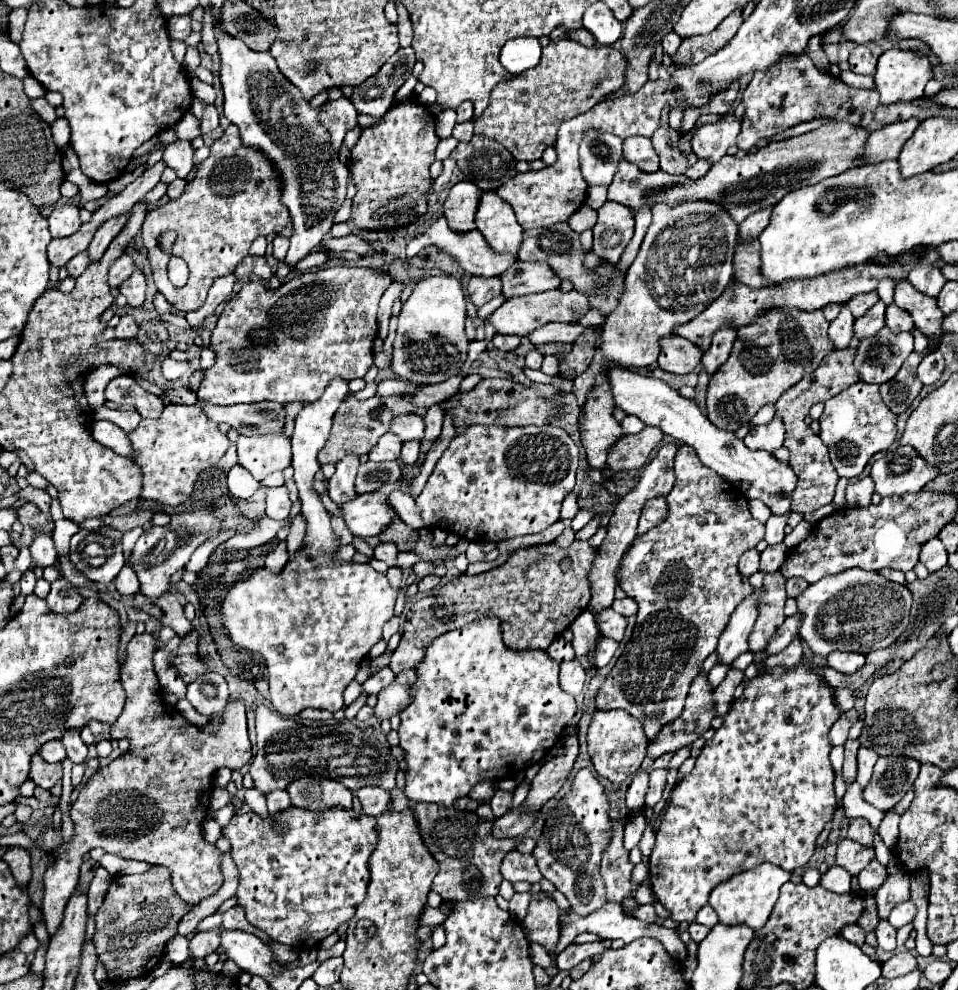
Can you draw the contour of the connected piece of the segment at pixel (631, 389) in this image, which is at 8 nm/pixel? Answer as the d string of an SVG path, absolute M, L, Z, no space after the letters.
M612 368L608 378L610 378L614 402L626 414L634 414L644 424L656 426L670 438L692 446L698 452L702 464L716 470L724 480L750 482L750 498L762 500L772 510L772 514L790 512L790 500L796 488L796 474L788 464L776 460L770 452L746 448L746 444L734 432L716 428L692 400L680 396L674 388L670 388L658 378L642 376L638 372L622 370L622 368Z

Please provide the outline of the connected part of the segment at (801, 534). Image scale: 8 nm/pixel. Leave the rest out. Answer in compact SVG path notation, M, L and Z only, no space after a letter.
M802 520L802 522L790 532L790 536L784 538L784 544L786 544L788 548L796 548L796 546L810 534L810 528L812 528L812 524L808 524L806 520Z

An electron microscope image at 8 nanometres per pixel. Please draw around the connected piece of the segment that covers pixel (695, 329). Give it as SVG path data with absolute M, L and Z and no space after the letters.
M876 262L854 264L854 268L840 268L838 272L826 272L826 276L814 276L810 280L786 280L786 284L782 284L782 286L770 286L770 288L760 288L760 290L754 290L754 288L744 286L744 284L734 284L734 298L732 298L732 288L726 288L724 294L718 300L714 300L700 316L674 328L674 334L694 342L702 352L706 352L706 348L710 348L710 344L712 344L714 332L722 324L734 324L736 328L740 328L740 326L750 324L754 318L758 318L762 312L766 312L770 308L816 310L816 308L824 308L830 302L846 304L850 298L854 298L858 294L866 294L866 292L876 290L878 280L882 280L882 278L892 278L894 282L906 280L908 272L910 272L910 268L914 268L914 264L916 262L906 264L906 266L902 266L902 264L882 266Z

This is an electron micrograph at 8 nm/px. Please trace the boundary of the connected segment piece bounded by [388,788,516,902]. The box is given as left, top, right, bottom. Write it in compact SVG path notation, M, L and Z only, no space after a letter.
M394 788L390 798L390 812L402 812L406 808L414 812L424 844L440 864L432 884L434 892L438 892L446 902L498 896L498 886L504 880L500 874L500 864L504 856L516 848L516 838L494 838L492 822L480 818L476 812L456 810L454 806L442 808L442 804L418 804L408 800L400 788Z

